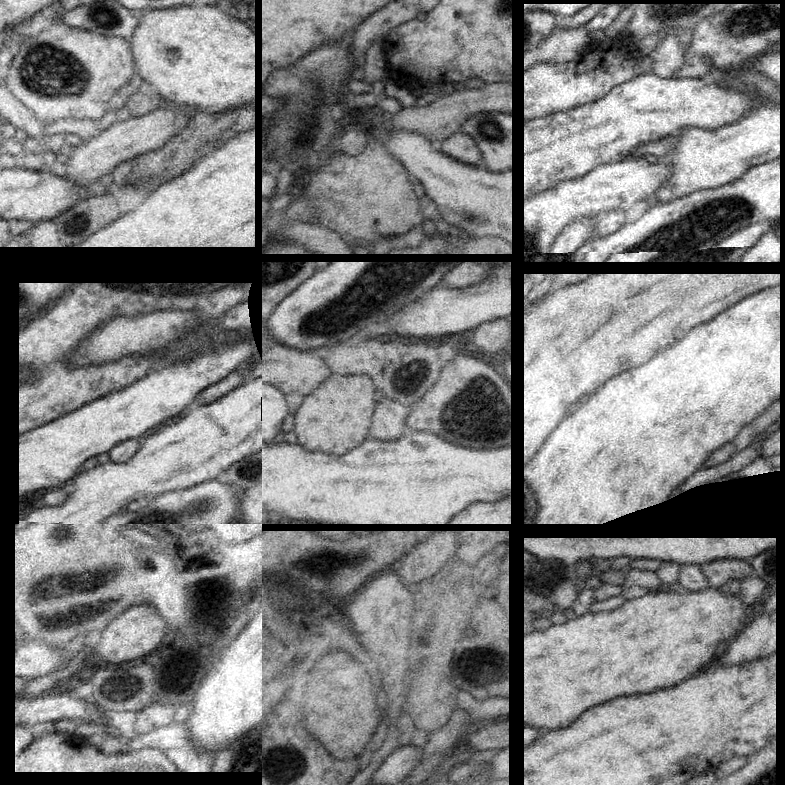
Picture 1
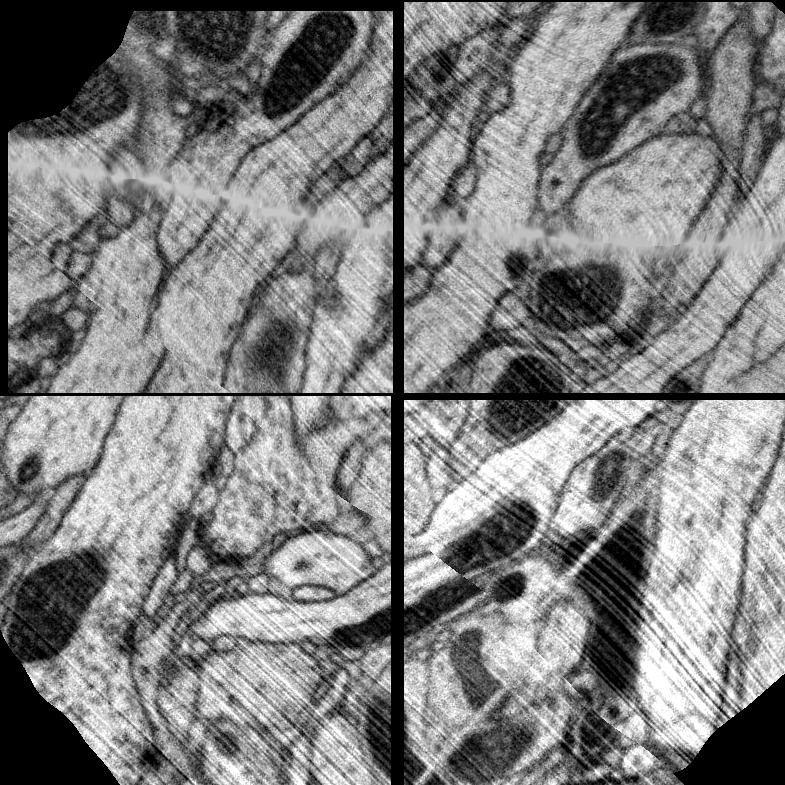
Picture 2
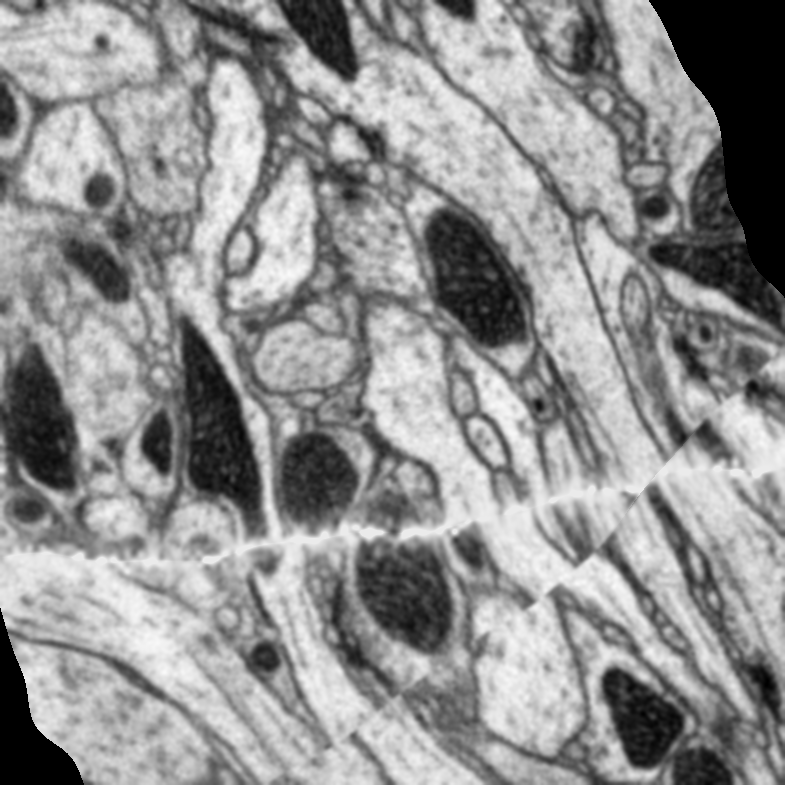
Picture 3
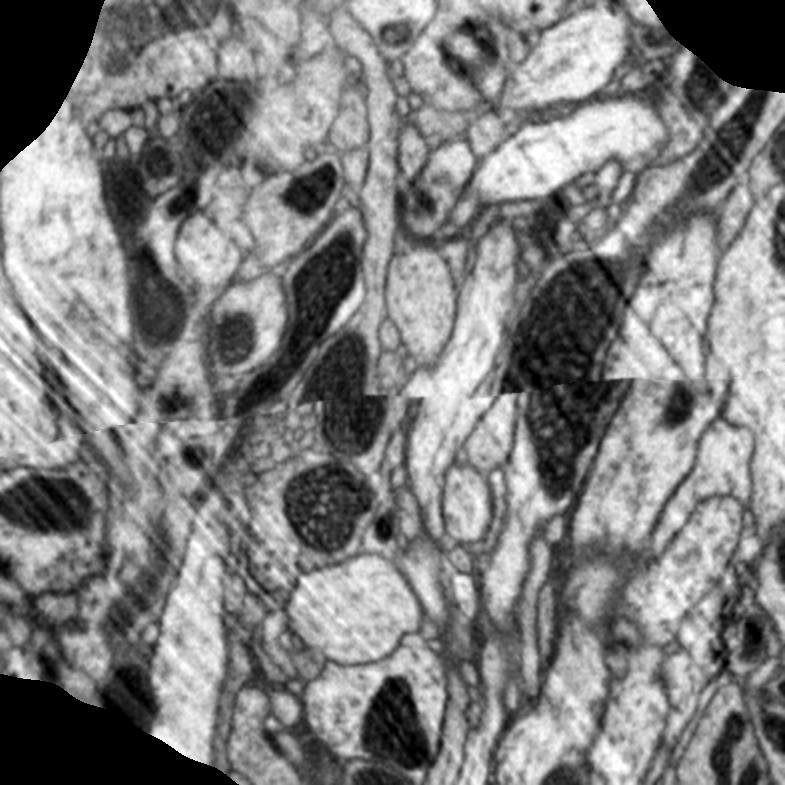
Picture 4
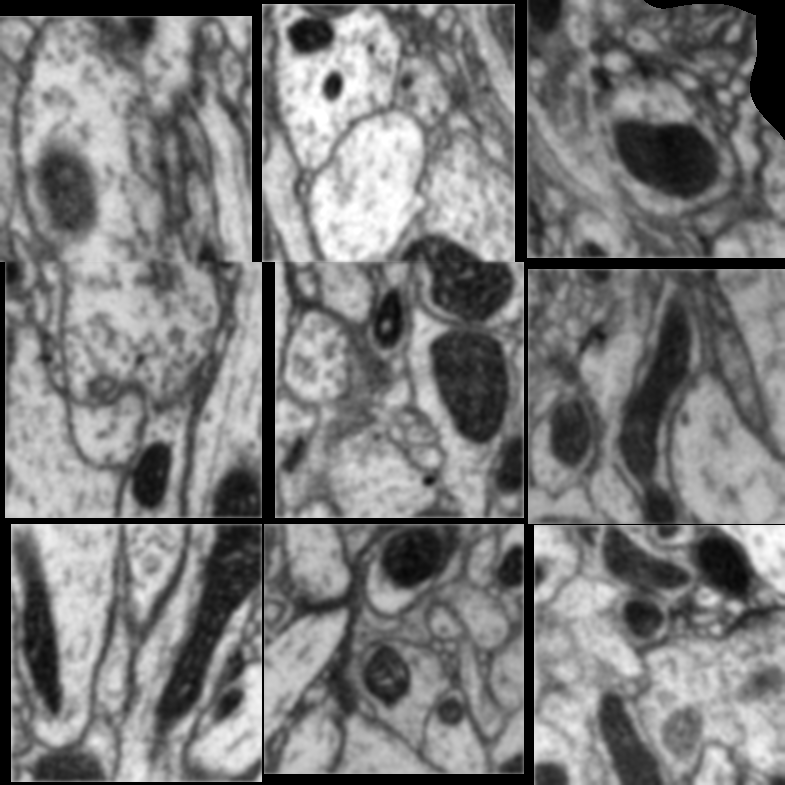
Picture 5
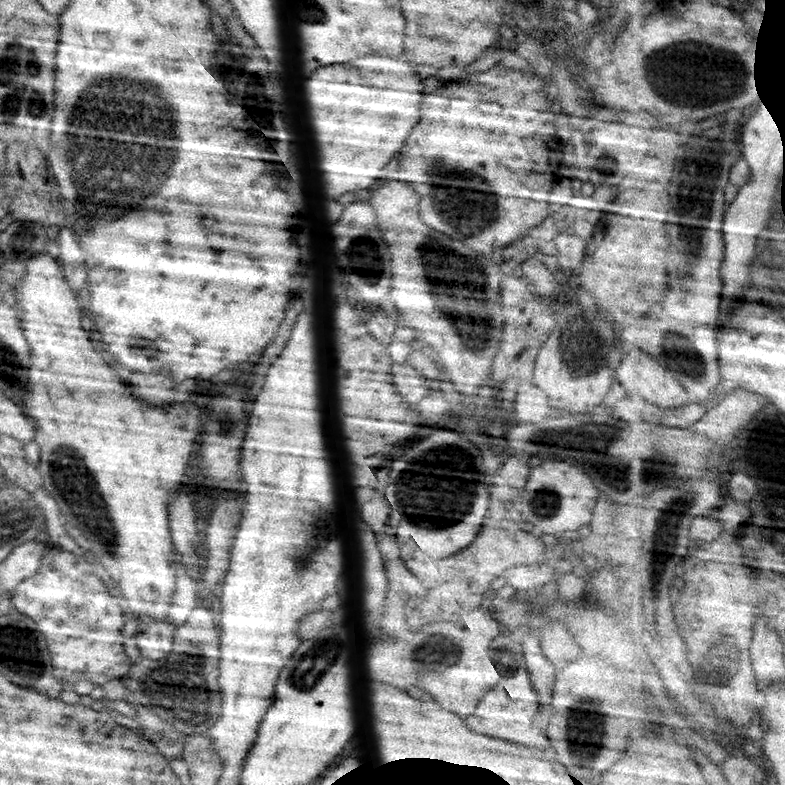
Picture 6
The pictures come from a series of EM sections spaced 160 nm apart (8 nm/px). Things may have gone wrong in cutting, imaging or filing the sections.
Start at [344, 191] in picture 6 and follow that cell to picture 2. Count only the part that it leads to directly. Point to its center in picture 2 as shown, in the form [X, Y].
[646, 203]

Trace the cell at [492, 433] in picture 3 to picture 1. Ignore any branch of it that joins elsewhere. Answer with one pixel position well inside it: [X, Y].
[766, 254]

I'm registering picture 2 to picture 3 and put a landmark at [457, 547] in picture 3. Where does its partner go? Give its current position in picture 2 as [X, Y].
[553, 255]

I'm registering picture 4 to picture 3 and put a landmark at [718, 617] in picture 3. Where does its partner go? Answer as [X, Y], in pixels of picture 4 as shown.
[513, 723]

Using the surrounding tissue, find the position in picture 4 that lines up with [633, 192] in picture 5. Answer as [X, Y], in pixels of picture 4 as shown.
[116, 494]

